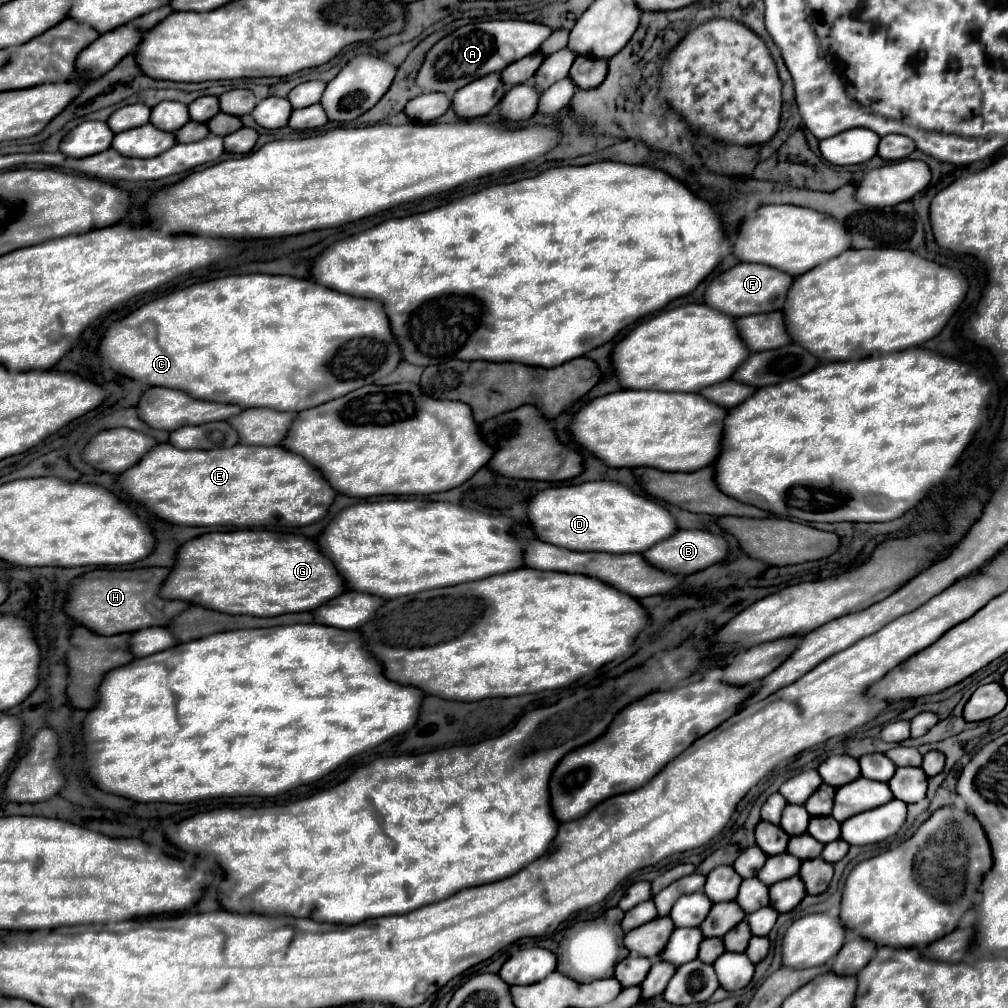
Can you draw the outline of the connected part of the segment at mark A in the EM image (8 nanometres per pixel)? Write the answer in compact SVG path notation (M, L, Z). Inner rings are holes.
M492 20L492 22L478 22L478 24L468 24L440 42L436 42L420 68L420 74L416 76L416 86L422 88L424 94L428 92L444 92L452 96L456 90L462 86L492 74L492 72L502 72L508 64L530 56L532 52L540 50L542 42L552 34L552 30L544 24L534 24L534 22L520 22L520 20Z

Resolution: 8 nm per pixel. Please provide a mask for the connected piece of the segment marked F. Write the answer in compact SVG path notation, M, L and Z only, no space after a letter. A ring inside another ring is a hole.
M736 264L734 268L724 270L712 278L712 282L706 286L704 302L708 302L710 308L720 308L720 312L728 312L734 318L774 312L782 308L792 280L794 278L790 274L764 264Z

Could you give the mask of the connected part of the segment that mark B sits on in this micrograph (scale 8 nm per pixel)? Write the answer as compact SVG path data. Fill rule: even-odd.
M678 530L668 540L642 552L656 568L668 568L668 572L694 574L728 556L728 544L724 538L706 530Z

